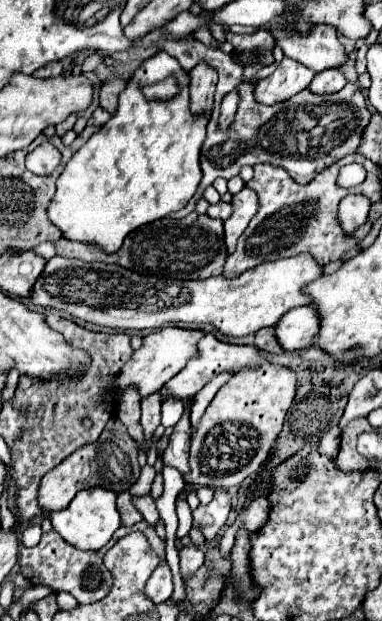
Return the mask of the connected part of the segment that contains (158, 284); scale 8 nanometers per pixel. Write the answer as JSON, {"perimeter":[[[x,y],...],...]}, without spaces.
{"perimeter":[[[309,253],[261,263],[235,279],[209,277],[201,281],[139,275],[121,265],[87,263],[55,255],[37,279],[31,299],[35,305],[55,307],[103,327],[155,329],[167,323],[211,323],[225,335],[243,337],[275,325],[289,309],[311,305],[303,287],[321,275],[323,265],[315,257],[309,257]]]}

